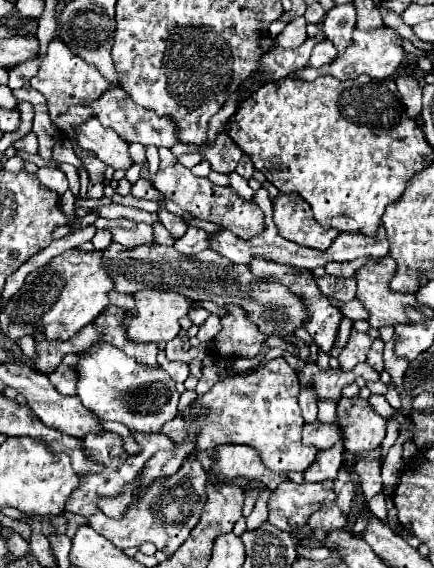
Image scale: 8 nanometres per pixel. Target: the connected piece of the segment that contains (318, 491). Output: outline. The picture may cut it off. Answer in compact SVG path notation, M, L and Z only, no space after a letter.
M290 480L282 482L274 490L270 506L270 522L280 530L290 530L290 524L302 526L308 516L320 508L322 500L330 500L334 494L322 484L294 484Z

